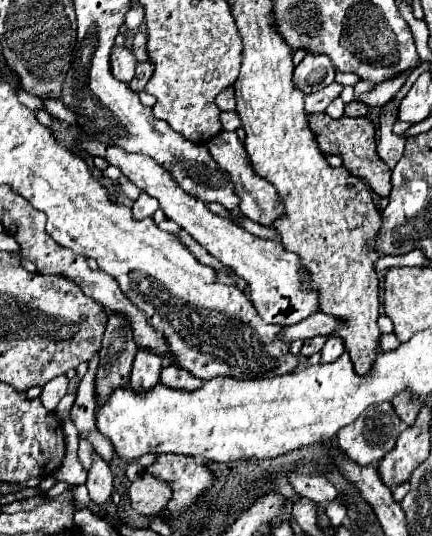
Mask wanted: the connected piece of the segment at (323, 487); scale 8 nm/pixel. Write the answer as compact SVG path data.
M290 476L292 486L296 488L296 492L312 502L332 502L336 498L336 488L324 478L324 476Z

